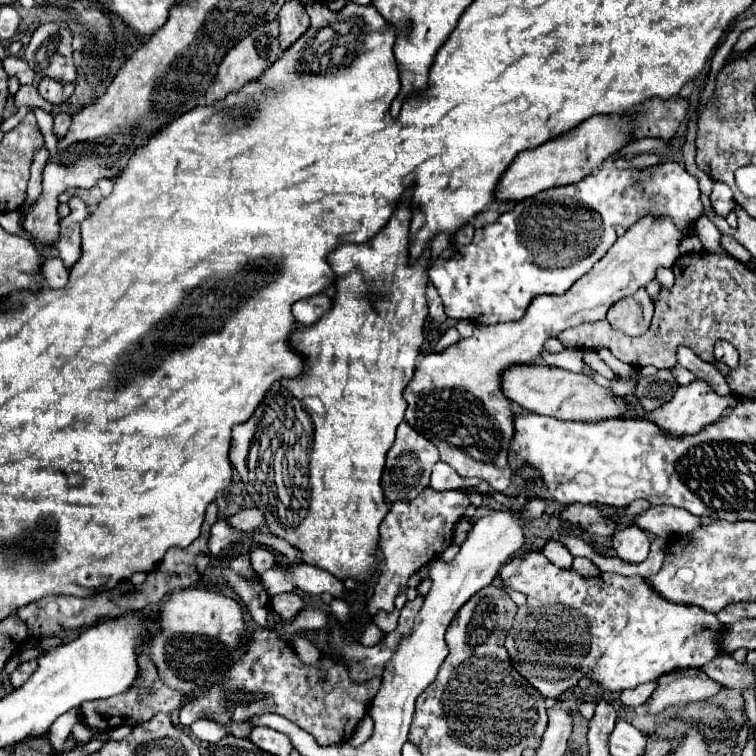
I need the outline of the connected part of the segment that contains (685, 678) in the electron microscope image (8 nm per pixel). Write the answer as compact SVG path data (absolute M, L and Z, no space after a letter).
M684 668L678 672L670 672L658 680L658 688L652 694L652 702L648 712L658 714L666 706L674 706L680 702L698 702L716 696L722 690L720 684L712 682L698 668Z

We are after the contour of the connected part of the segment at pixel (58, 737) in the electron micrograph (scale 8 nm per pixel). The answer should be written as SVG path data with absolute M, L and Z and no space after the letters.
M78 708L74 712L66 712L66 716L60 716L52 726L50 726L50 732L48 732L48 738L50 738L50 744L52 748L56 750L56 754L62 754L64 752L64 744L72 732L72 726L78 722Z

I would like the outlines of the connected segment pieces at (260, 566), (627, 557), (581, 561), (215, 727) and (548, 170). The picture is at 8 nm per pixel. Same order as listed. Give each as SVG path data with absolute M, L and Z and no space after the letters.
M256 546L256 548L252 548L250 556L252 556L252 558L250 558L250 560L252 560L252 568L254 568L258 574L266 572L266 568L272 568L272 566L276 564L276 558L274 558L274 554L272 554L270 550L262 548L262 546Z
M628 526L614 534L612 548L620 560L630 562L630 564L640 564L648 556L650 540L648 540L648 534L642 532L640 528Z
M574 558L572 568L578 570L582 576L598 576L600 574L600 570L588 558Z
M196 720L190 726L190 732L202 742L218 742L226 736L226 728L222 724L212 722L212 720Z
M620 114L594 116L594 118L578 124L572 132L566 132L554 140L548 140L546 144L542 144L538 148L518 154L514 158L514 162L506 168L502 178L498 180L494 198L500 202L504 202L504 200L522 202L522 200L532 198L538 192L544 192L548 188L578 182L584 176L588 176L592 170L598 170L604 164L604 160L608 160L626 142L630 142L628 136L618 136L618 132L614 132L614 128L618 128L618 116Z

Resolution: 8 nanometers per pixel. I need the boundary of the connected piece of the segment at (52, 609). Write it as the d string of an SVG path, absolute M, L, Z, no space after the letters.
M212 502L206 508L206 518L202 524L202 534L198 536L198 540L194 544L190 544L188 548L172 548L170 552L166 552L164 560L160 562L156 572L150 572L146 582L140 586L132 586L130 582L122 582L118 584L114 590L110 592L102 592L96 594L88 600L82 598L74 598L74 596L46 596L38 602L28 604L26 608L20 608L16 612L16 616L22 616L22 620L26 620L32 636L38 638L50 638L50 636L58 636L62 634L62 630L78 630L78 628L86 628L96 624L98 620L106 620L106 618L118 618L126 612L146 612L154 606L158 606L158 602L164 600L164 596L172 594L174 590L182 590L182 588L190 588L196 586L196 582L200 580L202 572L206 570L208 562L210 562L210 550L208 550L208 534L212 524L218 520L218 508Z

